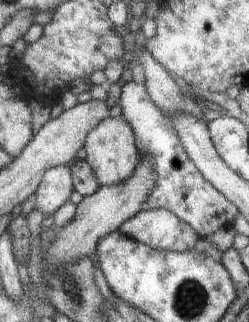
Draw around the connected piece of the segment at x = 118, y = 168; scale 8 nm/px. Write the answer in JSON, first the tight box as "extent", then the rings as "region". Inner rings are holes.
{"extent":[84,113,141,187],"region":[[[113,113],[111,117],[102,120],[98,126],[86,134],[84,150],[87,154],[85,162],[90,164],[100,187],[122,184],[124,180],[128,180],[141,159],[130,124],[124,120],[122,115],[118,116]]]}

